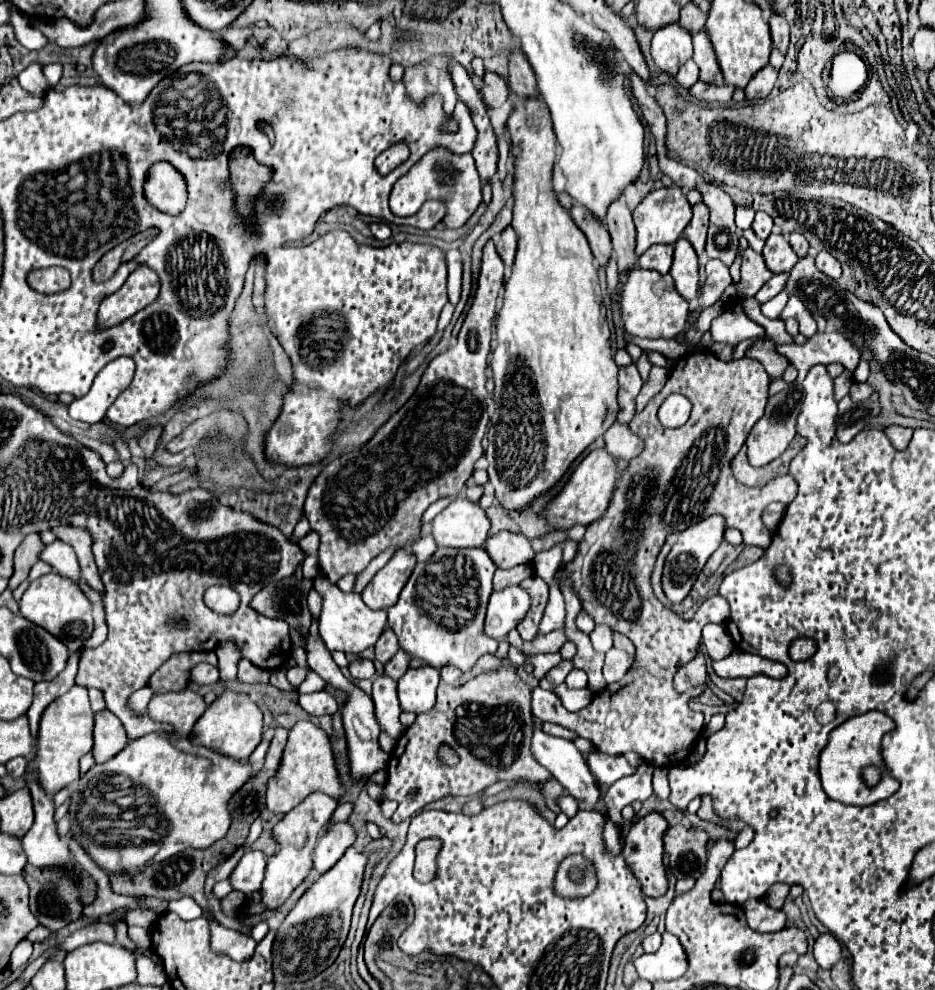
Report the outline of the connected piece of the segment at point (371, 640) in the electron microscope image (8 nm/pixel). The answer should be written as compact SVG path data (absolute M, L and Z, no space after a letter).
M318 574L314 578L314 588L322 594L324 604L322 604L322 614L320 614L320 638L324 640L326 648L344 652L344 654L360 654L366 648L374 646L378 636L384 630L386 624L386 610L370 610L360 594L354 592L342 592L326 576Z

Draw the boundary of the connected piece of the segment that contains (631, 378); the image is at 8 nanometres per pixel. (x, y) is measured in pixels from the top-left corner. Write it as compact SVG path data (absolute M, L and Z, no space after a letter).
M634 364L620 368L620 390L618 390L618 402L620 402L620 412L618 420L622 424L628 424L634 418L634 408L636 408L636 396L642 388L642 378L636 370Z

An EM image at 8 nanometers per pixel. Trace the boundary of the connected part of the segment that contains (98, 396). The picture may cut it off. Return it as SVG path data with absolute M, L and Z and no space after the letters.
M116 358L104 370L98 372L90 392L70 402L70 418L96 424L104 418L106 408L122 394L134 376L134 362L130 358Z

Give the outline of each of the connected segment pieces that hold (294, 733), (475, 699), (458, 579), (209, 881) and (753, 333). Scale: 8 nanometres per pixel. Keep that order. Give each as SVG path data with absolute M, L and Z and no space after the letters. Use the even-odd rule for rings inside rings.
M296 722L288 734L288 744L282 756L282 764L276 776L270 778L268 782L266 806L272 814L288 814L294 806L298 806L312 792L322 792L334 798L336 802L340 802L346 788L340 782L328 734L322 728L314 726L312 722Z
M500 666L478 674L462 688L440 682L434 708L416 716L416 722L400 736L390 752L384 800L396 800L400 804L392 820L402 822L422 810L428 802L444 796L474 796L498 780L526 778L528 782L544 782L550 778L550 772L540 766L530 752L534 732L530 694L532 688L518 678L516 666ZM444 738L448 738L448 746L454 748L460 758L452 768L446 768L438 760L438 748L446 742ZM480 756L496 758L496 768ZM506 756L510 758L510 766L502 766ZM410 790L416 790L414 798L408 796Z
M484 548L458 550L458 556L454 550L446 554L446 558L452 560L450 572L454 578L442 576L440 566L432 564L436 554L430 562L416 564L410 580L400 592L400 600L388 608L388 624L398 636L404 652L432 666L454 664L466 672L482 654L494 654L498 648L498 642L484 634L484 616L496 566Z
M240 847L231 856L226 858L224 862L218 864L218 866L213 868L207 874L206 882L204 886L204 890L206 894L212 892L212 888L218 880L224 880L229 878L234 868L237 866L240 858L243 856L243 854L244 854L244 849Z
M738 302L729 303L724 310L724 314L720 314L714 322L712 322L712 338L714 342L724 342L724 344L740 344L746 338L756 338L764 334L764 328L758 326L756 322L752 322L746 314L744 314L742 306Z

